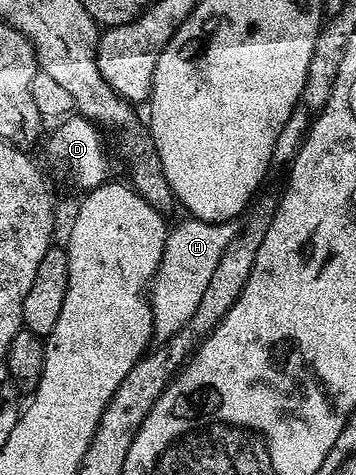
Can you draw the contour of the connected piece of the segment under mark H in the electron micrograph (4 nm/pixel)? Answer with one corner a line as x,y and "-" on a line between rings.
188,217
187,222
179,222
170,227
167,244
159,271
155,273
149,287
151,311
155,317
154,337
166,340
173,337
197,312
205,288
209,288
209,276
237,235
235,222
203,222
199,218

